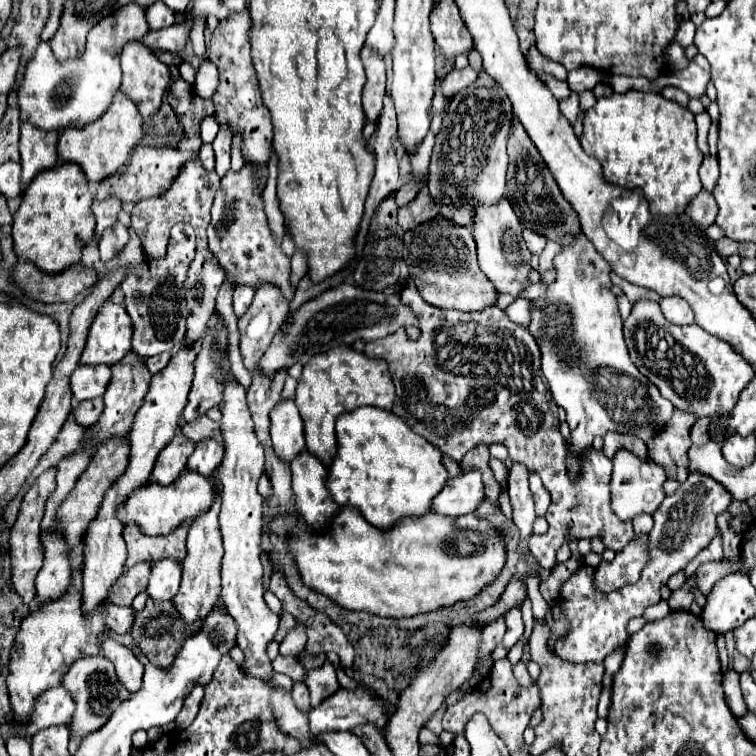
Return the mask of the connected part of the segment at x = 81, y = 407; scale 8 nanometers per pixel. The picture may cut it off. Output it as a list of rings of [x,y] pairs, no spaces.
[[[94,398],[94,400],[84,400],[78,404],[78,408],[74,410],[76,422],[80,426],[92,426],[96,422],[96,418],[100,418],[104,410],[104,400],[102,398]]]

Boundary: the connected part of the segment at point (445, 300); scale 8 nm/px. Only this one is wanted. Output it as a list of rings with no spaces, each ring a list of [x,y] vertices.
[[[436,218],[428,224],[422,224],[420,228],[422,232],[408,230],[404,234],[404,244],[408,250],[406,264],[410,268],[412,280],[420,290],[420,296],[432,306],[456,308],[462,312],[494,306],[498,292],[476,262],[476,242],[470,230],[444,218]]]

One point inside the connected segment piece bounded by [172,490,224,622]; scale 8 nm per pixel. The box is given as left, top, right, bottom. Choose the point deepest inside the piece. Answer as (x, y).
(200, 589)

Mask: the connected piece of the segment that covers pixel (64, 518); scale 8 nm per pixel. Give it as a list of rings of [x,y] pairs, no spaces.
[[[108,438],[108,442],[102,442],[98,452],[92,456],[88,468],[82,472],[76,486],[72,488],[72,492],[66,496],[66,500],[60,504],[60,508],[56,512],[56,516],[60,518],[60,528],[70,544],[70,548],[74,548],[82,542],[84,530],[88,528],[92,518],[96,518],[104,492],[112,486],[112,482],[116,478],[120,478],[124,474],[128,462],[130,462],[130,440],[128,438]]]

